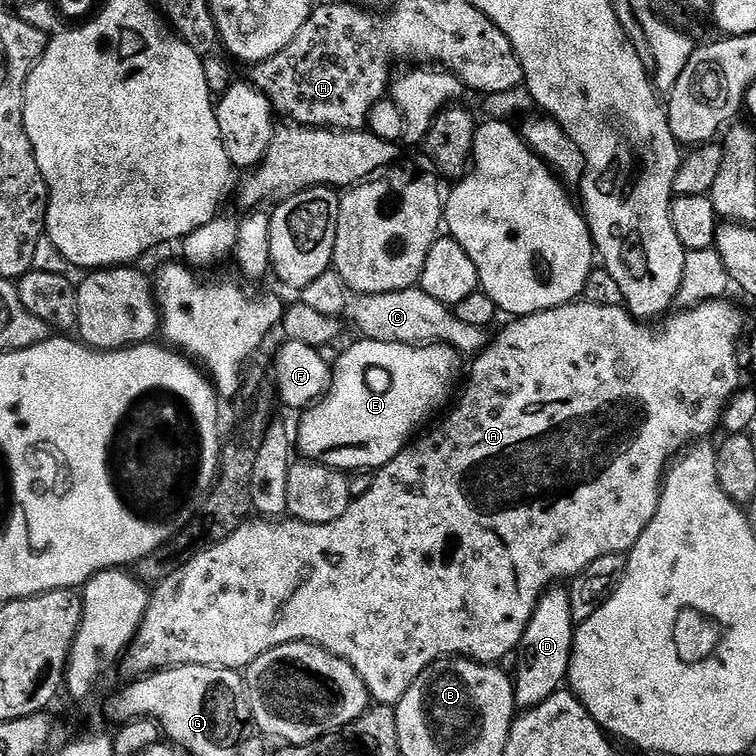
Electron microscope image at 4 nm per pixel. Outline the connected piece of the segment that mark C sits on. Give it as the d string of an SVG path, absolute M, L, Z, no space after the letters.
M418 286L394 290L390 294L357 295L350 308L351 316L353 326L365 340L395 344L445 344L468 358L483 352L490 339L485 329L460 321L449 305L430 298L430 294Z

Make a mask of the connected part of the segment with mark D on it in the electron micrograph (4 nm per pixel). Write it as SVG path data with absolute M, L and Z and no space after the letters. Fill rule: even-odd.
M553 586L540 597L520 639L520 647L514 653L517 709L527 710L538 706L565 687L568 679L568 663L572 660L573 639L574 621L570 614L567 587Z

